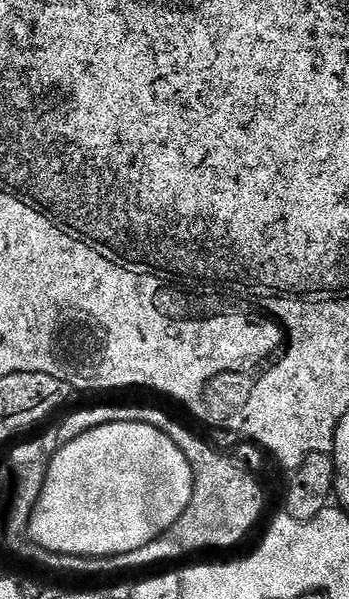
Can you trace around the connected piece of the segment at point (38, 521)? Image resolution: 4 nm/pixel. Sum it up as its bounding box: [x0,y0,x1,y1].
[31,422,196,558]

